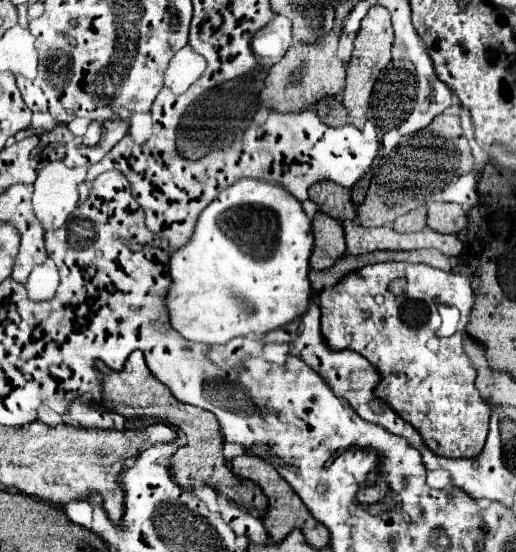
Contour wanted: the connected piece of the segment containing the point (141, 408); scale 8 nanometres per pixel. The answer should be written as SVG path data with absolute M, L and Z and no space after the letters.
M133 351L121 371L107 371L103 365L97 365L97 369L101 373L101 385L103 385L103 399L101 403L97 403L97 407L103 407L107 411L117 411L119 415L125 417L157 417L187 435L187 443L179 447L171 459L171 471L173 471L171 479L177 485L187 489L193 489L195 485L209 485L219 493L227 495L227 499L237 503L239 507L265 511L263 491L253 481L239 479L229 469L229 463L225 463L223 435L215 415L211 411L177 401L171 395L171 391L151 375L141 351Z

